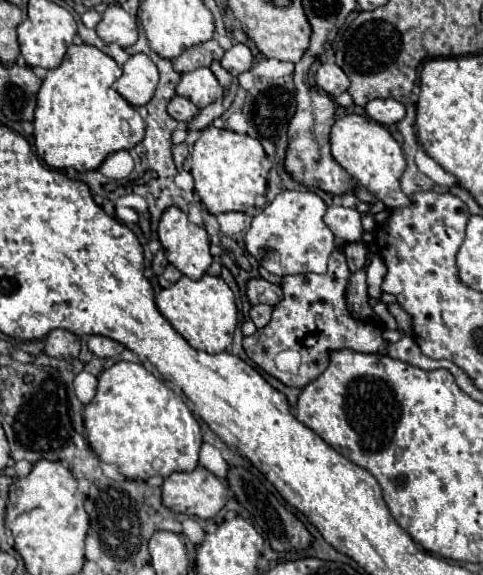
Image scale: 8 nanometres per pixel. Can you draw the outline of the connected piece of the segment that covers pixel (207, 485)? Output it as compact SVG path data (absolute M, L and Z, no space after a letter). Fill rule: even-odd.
M204 466L192 472L174 472L162 486L164 506L188 516L214 518L226 500L228 486Z

